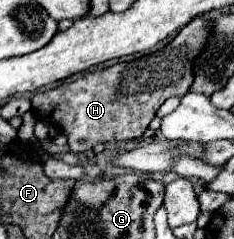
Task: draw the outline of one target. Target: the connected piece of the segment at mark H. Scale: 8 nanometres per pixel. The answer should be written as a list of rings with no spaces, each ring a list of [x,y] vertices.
[[[196,17],[164,49],[142,57],[140,61],[118,63],[102,71],[88,73],[76,81],[32,95],[32,109],[44,121],[56,125],[68,135],[68,147],[84,153],[96,143],[114,143],[138,139],[148,129],[158,107],[172,95],[186,95],[194,81],[194,59],[204,51],[212,33],[212,21]]]

